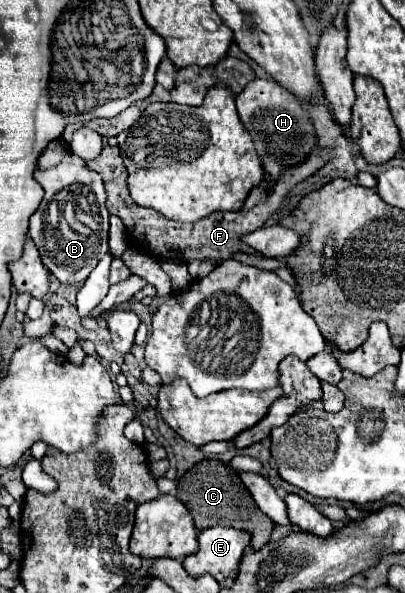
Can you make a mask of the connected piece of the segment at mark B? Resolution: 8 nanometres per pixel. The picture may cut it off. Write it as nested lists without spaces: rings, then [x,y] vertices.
[[[67,153],[55,167],[37,169],[35,179],[45,189],[45,197],[31,217],[29,237],[35,241],[47,269],[61,283],[83,283],[109,251],[109,211],[105,207],[103,179],[97,171],[87,169],[85,159],[75,153]]]

